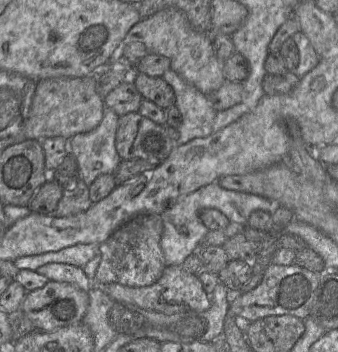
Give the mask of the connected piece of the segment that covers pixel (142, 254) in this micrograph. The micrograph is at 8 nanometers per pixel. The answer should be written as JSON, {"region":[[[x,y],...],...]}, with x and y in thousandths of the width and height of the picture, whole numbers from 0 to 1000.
{"region":[[[467,608],[402,614],[343,651],[317,682],[293,693],[299,741],[278,813],[349,804],[382,815],[426,815],[470,795],[491,761],[473,696],[479,656],[482,634]]]}

